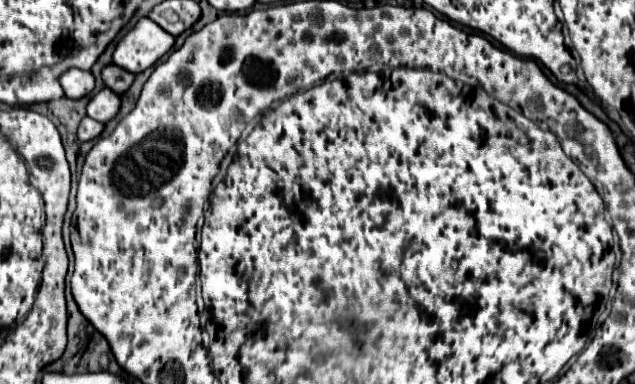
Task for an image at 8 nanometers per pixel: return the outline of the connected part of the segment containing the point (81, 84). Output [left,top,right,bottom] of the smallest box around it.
[60,67,94,99]

